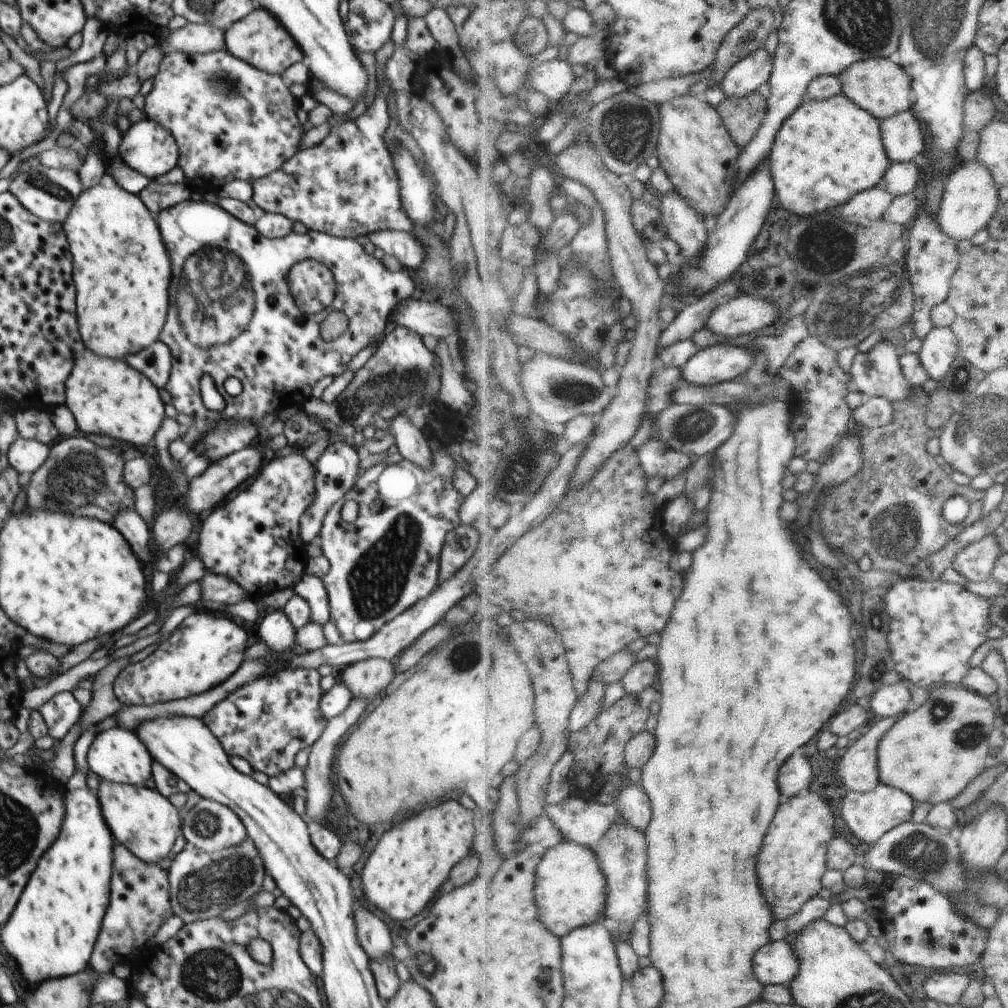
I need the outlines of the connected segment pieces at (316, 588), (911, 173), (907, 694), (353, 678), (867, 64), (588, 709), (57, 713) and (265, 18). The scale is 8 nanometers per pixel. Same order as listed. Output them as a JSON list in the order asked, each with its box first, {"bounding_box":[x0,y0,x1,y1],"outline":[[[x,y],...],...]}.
[{"bounding_box":[292,573,329,625],"outline":[[[308,573],[292,588],[295,595],[300,596],[310,608],[311,620],[324,625],[329,622],[329,601],[322,578],[317,578]]]},{"bounding_box":[879,162,920,197],"outline":[[[920,162],[894,163],[879,187],[887,189],[896,197],[908,195],[920,182]]]},{"bounding_box":[871,682,914,719],"outline":[[[904,682],[884,686],[871,698],[871,706],[874,714],[884,719],[897,715],[906,716],[914,708],[912,692]]]},{"bounding_box":[338,658,395,699],"outline":[[[372,658],[342,668],[338,680],[351,691],[353,698],[372,699],[385,694],[395,675],[394,662]]]},{"bounding_box":[841,57,914,122],"outline":[[[872,57],[853,65],[841,77],[844,94],[883,122],[910,111],[914,106],[914,81],[907,70],[892,58]]]},{"bounding_box":[569,678,609,735],"outline":[[[592,678],[590,692],[584,699],[580,698],[578,709],[571,715],[569,732],[572,735],[586,730],[599,719],[604,712],[603,703],[609,686],[607,683],[594,681]]]},{"bounding_box":[38,691,83,743],"outline":[[[70,691],[56,694],[38,710],[45,721],[48,735],[56,743],[62,741],[78,724],[83,711]]]},{"bounding_box":[223,7,303,76],"outline":[[[256,7],[243,20],[234,22],[224,31],[223,40],[224,50],[229,54],[244,60],[257,70],[272,75],[281,76],[292,64],[303,60],[300,48],[297,48],[288,32],[277,22],[277,19],[274,19],[274,16],[270,15],[270,12],[264,11],[260,7]]]}]

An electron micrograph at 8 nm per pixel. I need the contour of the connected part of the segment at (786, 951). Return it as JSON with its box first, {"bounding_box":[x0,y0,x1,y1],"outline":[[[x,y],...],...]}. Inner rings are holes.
{"bounding_box":[755,941,801,986],"outline":[[[772,941],[756,956],[755,974],[765,985],[792,986],[801,970],[795,946],[784,941]]]}

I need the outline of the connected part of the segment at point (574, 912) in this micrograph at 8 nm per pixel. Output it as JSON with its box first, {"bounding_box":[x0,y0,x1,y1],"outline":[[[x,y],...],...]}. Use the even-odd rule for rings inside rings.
{"bounding_box":[536,840,609,939],"outline":[[[567,840],[548,849],[537,873],[536,895],[540,919],[559,938],[564,939],[579,927],[595,924],[601,913],[606,911],[609,896],[607,877],[604,875],[603,866],[595,850]]]}

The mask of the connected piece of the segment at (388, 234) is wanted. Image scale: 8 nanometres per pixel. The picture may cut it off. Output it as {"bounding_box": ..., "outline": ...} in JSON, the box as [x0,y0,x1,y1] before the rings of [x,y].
{"bounding_box":[369,231,424,269],"outline":[[[379,231],[369,236],[372,244],[386,255],[396,258],[404,269],[418,269],[424,261],[424,250],[418,238],[407,231]]]}

